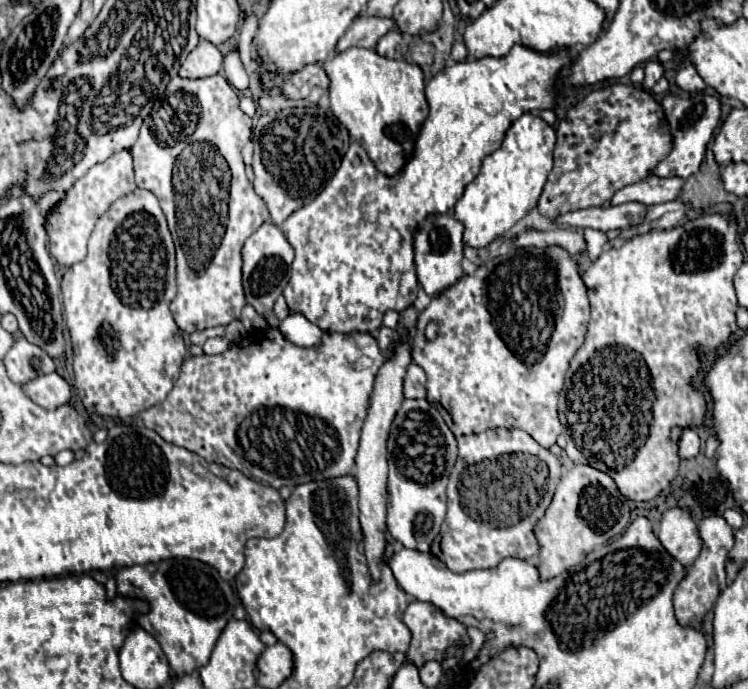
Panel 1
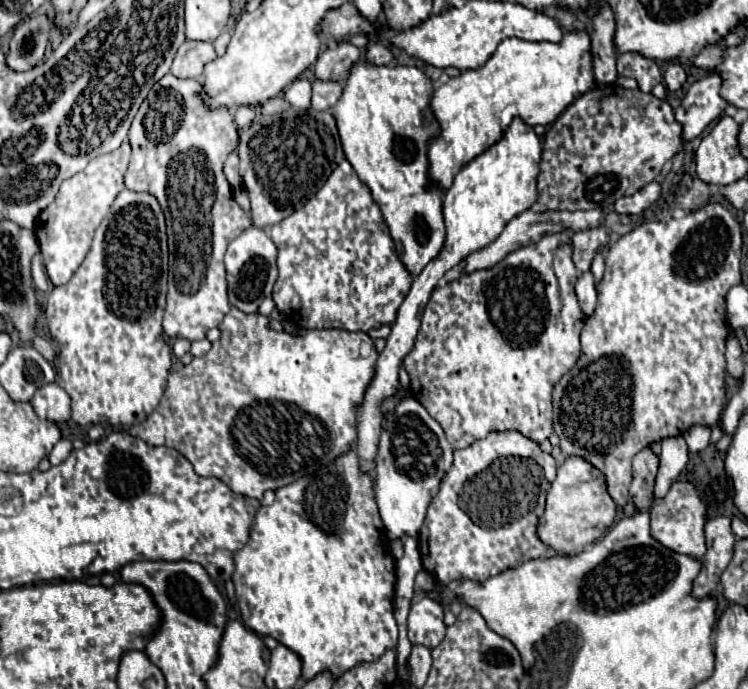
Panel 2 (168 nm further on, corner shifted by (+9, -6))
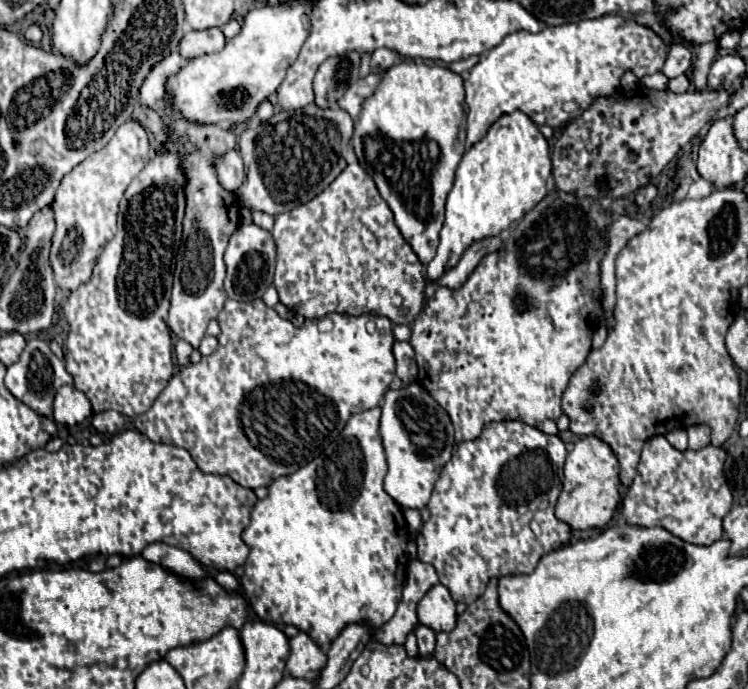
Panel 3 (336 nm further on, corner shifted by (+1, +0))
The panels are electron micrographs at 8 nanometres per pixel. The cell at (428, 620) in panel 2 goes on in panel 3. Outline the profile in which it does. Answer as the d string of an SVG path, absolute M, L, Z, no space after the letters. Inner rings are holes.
M436 584L418 602L418 620L434 632L450 632L456 626L456 604L446 586Z

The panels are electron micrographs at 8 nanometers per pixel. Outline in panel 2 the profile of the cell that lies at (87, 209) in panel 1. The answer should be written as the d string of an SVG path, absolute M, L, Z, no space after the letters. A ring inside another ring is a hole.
M124 142L118 150L98 156L88 166L60 184L60 190L50 206L42 210L36 222L36 238L44 254L44 266L54 286L66 284L86 258L94 232L108 214L114 198L124 190L124 172L130 160L130 144Z

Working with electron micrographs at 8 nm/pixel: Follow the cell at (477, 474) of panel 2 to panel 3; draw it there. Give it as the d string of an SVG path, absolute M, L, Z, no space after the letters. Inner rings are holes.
M518 420L490 422L476 440L458 444L452 460L442 468L428 502L430 520L422 526L416 538L418 558L436 568L440 584L450 590L456 602L472 604L478 600L490 578L530 574L544 554L564 546L570 540L570 526L554 516L554 506L562 490L564 460L566 446L558 436L548 436L542 430ZM530 522L538 522L540 532L534 532Z

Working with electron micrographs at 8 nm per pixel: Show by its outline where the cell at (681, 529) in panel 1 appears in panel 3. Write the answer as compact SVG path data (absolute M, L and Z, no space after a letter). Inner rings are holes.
M652 436L642 448L638 474L622 502L628 524L660 526L690 544L710 546L724 538L722 518L732 508L732 492L724 480L724 450L706 446L704 450L674 450L664 436Z

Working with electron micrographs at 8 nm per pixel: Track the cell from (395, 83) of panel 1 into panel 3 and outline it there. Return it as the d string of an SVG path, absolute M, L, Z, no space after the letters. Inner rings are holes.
M400 62L382 72L374 94L362 102L354 124L352 148L360 166L376 182L380 196L394 212L396 226L424 266L434 258L446 196L464 154L462 104L462 76L442 66Z

